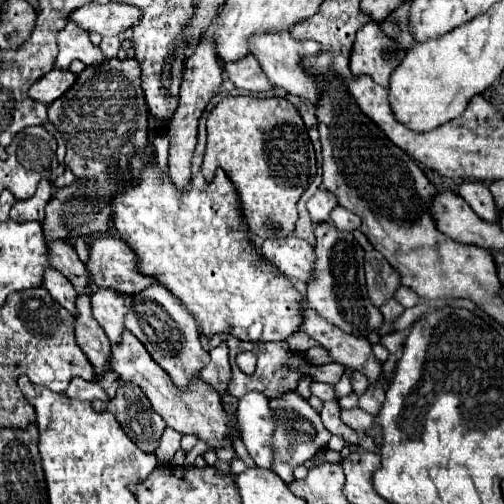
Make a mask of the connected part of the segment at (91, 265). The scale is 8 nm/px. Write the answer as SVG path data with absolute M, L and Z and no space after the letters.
M95 236L89 248L87 270L91 272L99 288L117 290L119 294L139 294L155 284L157 278L149 278L137 270L137 256L133 250L115 236Z

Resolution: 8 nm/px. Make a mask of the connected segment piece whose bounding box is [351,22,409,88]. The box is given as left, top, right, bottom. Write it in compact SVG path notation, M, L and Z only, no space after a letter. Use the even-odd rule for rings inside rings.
M369 22L357 32L351 52L351 72L355 76L371 76L377 84L389 86L389 76L401 64L409 50L401 50L397 42L381 34L379 24Z

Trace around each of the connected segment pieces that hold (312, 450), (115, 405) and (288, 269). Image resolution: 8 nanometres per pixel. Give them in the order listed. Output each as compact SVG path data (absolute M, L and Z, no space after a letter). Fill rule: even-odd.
M289 392L289 394L281 396L281 398L269 400L269 406L277 414L277 420L275 420L277 430L275 430L275 464L273 464L273 470L279 474L281 480L285 480L289 484L289 482L293 482L293 468L297 468L305 460L313 458L319 450L327 448L327 444L331 440L331 432L323 426L321 416L297 392Z
M121 392L117 394L117 398L113 398L111 402L101 402L95 400L93 402L93 410L97 412L111 412L117 422L121 424L121 428L125 430L125 434L147 454L155 454L155 450L159 448L159 438L163 434L163 430L167 428L165 420L149 406L143 404L145 400L137 400L137 402L129 402ZM157 428L159 430L149 430Z
M293 234L281 238L267 238L261 246L261 254L295 282L307 284L309 278L313 278L315 250L309 242Z

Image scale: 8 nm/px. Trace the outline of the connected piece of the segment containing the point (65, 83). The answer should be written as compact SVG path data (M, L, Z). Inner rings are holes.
M53 70L31 86L29 96L43 104L51 104L57 98L61 98L61 94L65 94L65 90L69 90L69 86L73 86L73 78L77 78L77 76L69 70Z

